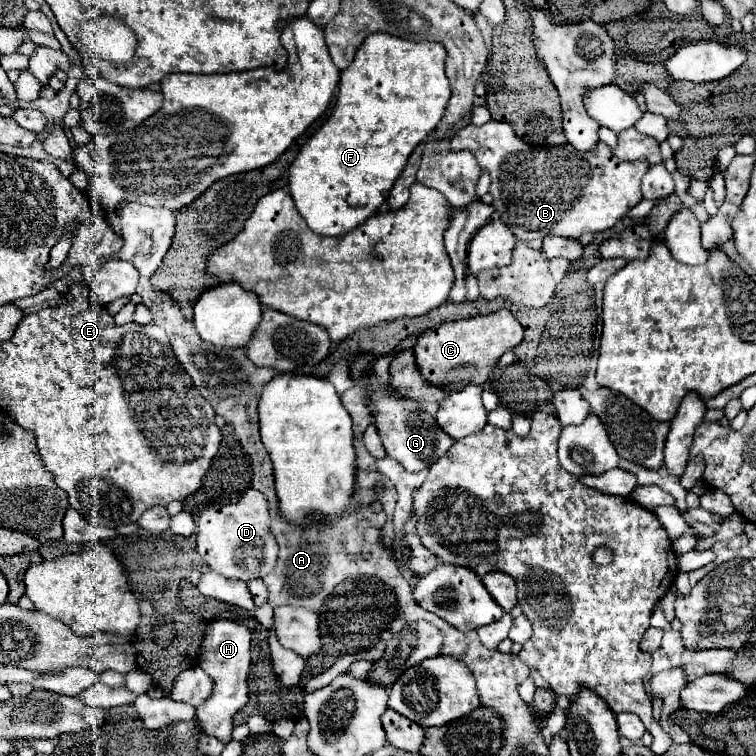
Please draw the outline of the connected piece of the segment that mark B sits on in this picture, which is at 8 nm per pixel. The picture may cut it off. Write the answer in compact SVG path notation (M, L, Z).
M489 120L483 126L467 124L451 138L451 150L469 150L481 170L491 176L489 194L493 196L493 206L501 214L501 222L507 224L519 240L545 236L579 238L587 232L603 232L641 202L641 178L649 170L647 160L617 160L603 142L599 142L593 152L579 152L571 148L571 144L533 146L507 154L487 148L485 130L505 128L511 126L497 120Z

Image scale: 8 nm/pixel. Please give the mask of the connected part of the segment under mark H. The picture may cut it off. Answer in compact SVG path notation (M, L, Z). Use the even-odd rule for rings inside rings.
M211 620L205 630L205 640L201 646L201 668L215 680L215 692L197 708L197 722L203 732L223 742L231 740L233 716L247 704L247 674L251 664L249 642L249 628L233 620Z

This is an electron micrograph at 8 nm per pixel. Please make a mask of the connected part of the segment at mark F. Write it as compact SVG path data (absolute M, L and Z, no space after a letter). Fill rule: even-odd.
M373 32L371 36L367 36L367 40L361 44L361 48L355 52L353 62L349 64L347 70L341 72L341 82L339 82L339 94L337 94L337 102L333 108L333 114L329 116L329 120L307 140L307 144L301 148L301 152L297 154L295 162L289 168L289 192L291 198L299 210L299 214L305 218L307 226L321 236L345 236L349 232L353 232L357 226L361 226L363 222L367 222L367 218L371 218L373 214L379 212L379 206L387 200L389 190L393 186L393 182L397 180L397 176L403 172L407 158L411 156L411 152L415 150L415 146L419 142L423 142L435 128L435 124L439 124L439 120L443 118L443 106L447 104L451 96L451 88L449 82L445 82L445 48L437 42L411 42L411 40L403 40L397 38L393 34L387 32Z

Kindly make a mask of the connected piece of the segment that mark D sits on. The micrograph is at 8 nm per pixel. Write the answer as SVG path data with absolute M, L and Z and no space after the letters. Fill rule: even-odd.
M247 490L237 502L209 506L195 516L197 522L197 552L203 562L217 574L231 580L263 578L275 568L277 550L275 538L269 532L267 500L261 492Z

